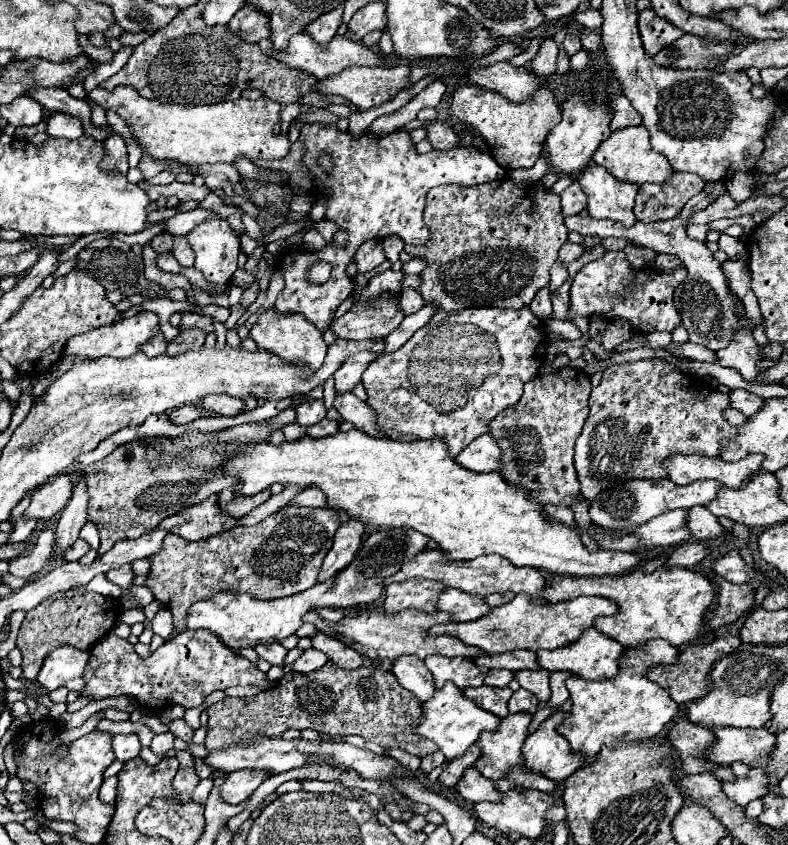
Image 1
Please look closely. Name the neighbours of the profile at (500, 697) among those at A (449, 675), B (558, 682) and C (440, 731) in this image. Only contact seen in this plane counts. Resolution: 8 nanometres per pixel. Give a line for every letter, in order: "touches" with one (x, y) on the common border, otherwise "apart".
A: touches (473, 686)
B: apart
C: touches (479, 705)

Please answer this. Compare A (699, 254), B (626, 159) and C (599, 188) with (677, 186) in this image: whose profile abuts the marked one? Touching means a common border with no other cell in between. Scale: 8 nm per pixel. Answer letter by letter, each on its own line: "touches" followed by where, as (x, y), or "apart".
A: touches (660, 220)
B: touches (658, 183)
C: touches (633, 204)

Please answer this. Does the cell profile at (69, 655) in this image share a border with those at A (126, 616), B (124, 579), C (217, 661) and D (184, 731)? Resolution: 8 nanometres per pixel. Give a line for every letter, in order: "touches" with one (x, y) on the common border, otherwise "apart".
A: apart
B: apart
C: touches (85, 670)
D: apart

